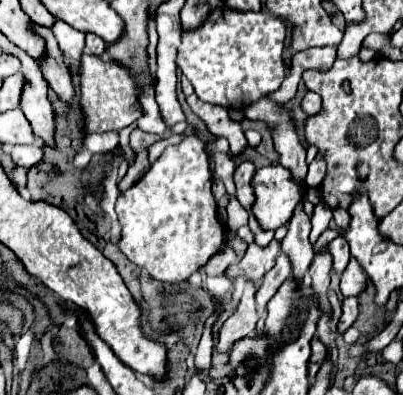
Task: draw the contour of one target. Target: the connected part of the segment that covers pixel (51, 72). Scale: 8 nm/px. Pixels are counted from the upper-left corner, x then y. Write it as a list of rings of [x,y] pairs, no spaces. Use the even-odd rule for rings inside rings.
[[[31,23],[33,31],[37,31],[37,35],[41,35],[41,39],[45,39],[45,59],[39,59],[37,65],[41,65],[41,71],[47,79],[47,83],[53,87],[53,91],[63,99],[63,101],[71,101],[73,99],[73,85],[71,85],[71,73],[67,69],[67,65],[63,63],[63,55],[57,47],[57,39],[53,37],[51,29],[47,27],[37,27],[37,23]]]

